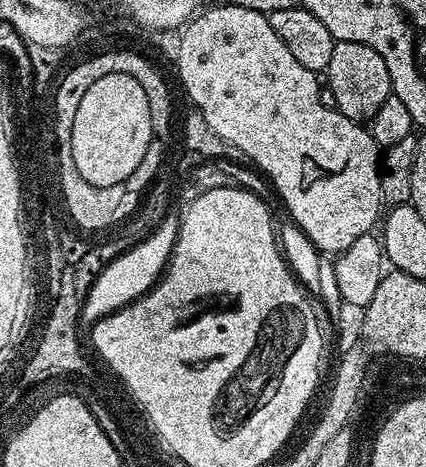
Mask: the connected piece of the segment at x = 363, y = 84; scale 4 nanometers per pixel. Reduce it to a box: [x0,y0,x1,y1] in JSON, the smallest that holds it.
[324,42,393,123]

